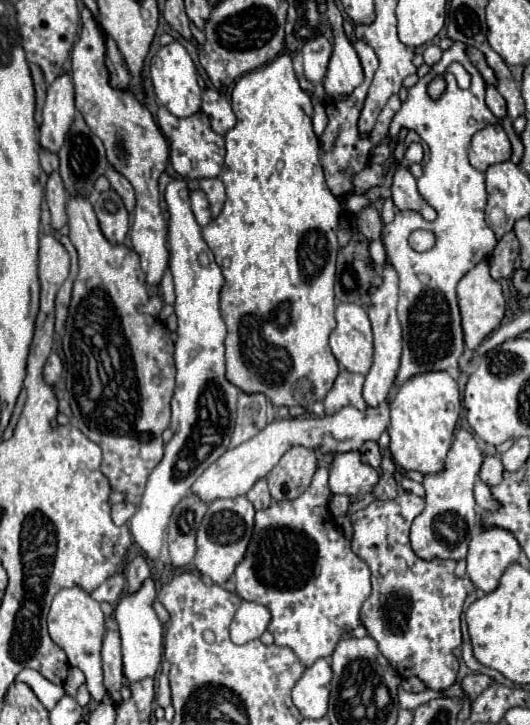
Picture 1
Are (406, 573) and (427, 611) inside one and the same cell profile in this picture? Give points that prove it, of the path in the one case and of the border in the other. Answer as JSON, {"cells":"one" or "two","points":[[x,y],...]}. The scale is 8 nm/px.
{"cells":"one","points":[[428,605]]}

